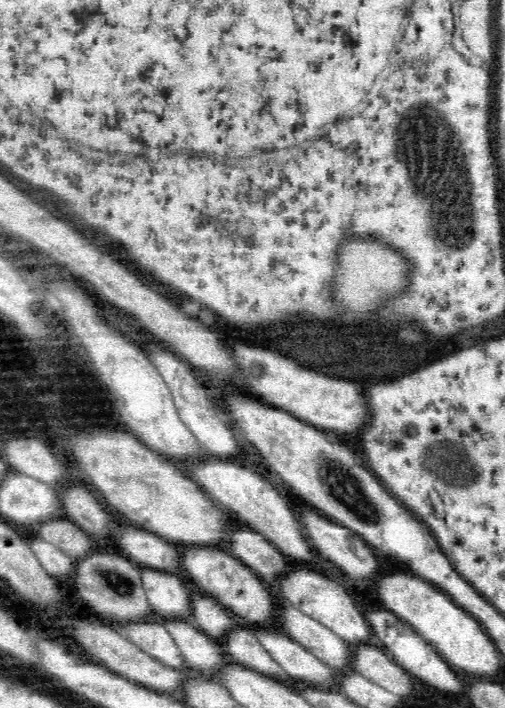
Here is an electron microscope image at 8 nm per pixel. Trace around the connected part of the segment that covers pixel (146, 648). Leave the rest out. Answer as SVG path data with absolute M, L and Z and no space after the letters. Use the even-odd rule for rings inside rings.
M132 622L122 626L122 635L132 641L146 654L153 656L158 662L172 668L184 666L184 657L177 647L172 635L160 622L158 624L148 624L148 622Z

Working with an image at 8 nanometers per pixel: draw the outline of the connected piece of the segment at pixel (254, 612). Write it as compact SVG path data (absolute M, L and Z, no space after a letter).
M178 546L181 566L188 572L190 580L204 590L210 597L216 599L222 606L226 606L230 612L246 618L252 624L266 624L272 618L272 596L268 588L256 578L252 572L241 560L234 556L224 554L222 550L212 550L212 548L186 548Z

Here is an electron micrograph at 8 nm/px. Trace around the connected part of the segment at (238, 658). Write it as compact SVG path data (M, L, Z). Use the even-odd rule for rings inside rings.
M231 628L231 633L222 640L222 652L232 656L234 662L258 670L271 679L290 678L287 672L265 651L256 635L244 628Z

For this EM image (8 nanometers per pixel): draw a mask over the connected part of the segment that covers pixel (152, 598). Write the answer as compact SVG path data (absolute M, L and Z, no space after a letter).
M144 568L140 575L150 608L154 612L166 619L192 621L191 600L178 576Z

